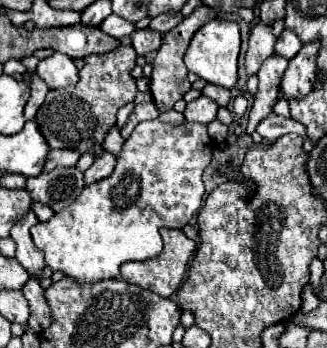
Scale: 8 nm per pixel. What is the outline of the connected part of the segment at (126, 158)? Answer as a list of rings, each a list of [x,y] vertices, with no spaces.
[[[143,121],[135,127],[131,137],[123,143],[117,155],[115,169],[109,177],[91,183],[83,193],[63,211],[55,213],[49,221],[31,227],[31,237],[35,245],[45,253],[45,263],[53,271],[65,271],[79,283],[95,283],[103,279],[115,279],[119,267],[127,261],[145,261],[157,257],[163,249],[159,227],[183,229],[189,219],[199,211],[203,201],[203,171],[211,163],[213,141],[207,133],[207,125],[183,121],[181,125]]]

